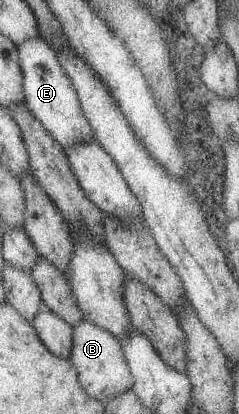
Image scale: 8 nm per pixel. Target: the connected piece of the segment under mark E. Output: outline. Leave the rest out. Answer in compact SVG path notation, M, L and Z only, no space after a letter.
M36 36L19 44L16 53L22 76L23 103L53 140L63 149L73 142L93 138L89 123L79 108L76 92L59 66L50 45Z

